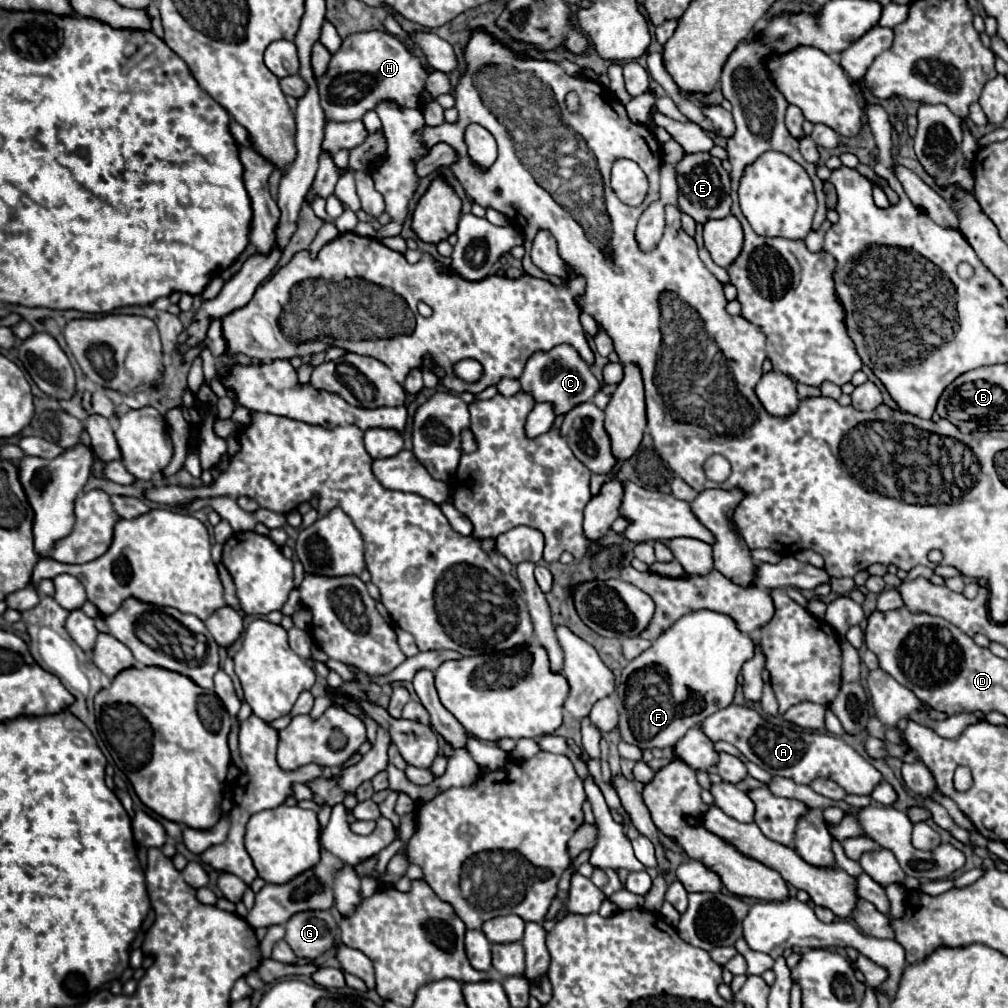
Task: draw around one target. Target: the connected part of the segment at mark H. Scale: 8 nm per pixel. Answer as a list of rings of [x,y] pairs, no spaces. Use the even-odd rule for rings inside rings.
[[[377,29],[353,33],[331,57],[329,71],[323,79],[323,111],[331,121],[357,121],[381,101],[393,101],[399,109],[423,109],[421,93],[425,81],[427,71],[423,59],[413,55],[395,35]]]

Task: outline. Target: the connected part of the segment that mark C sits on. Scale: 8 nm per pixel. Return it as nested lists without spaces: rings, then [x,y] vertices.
[[[561,343],[549,351],[533,353],[527,359],[525,371],[519,377],[519,381],[521,381],[521,389],[529,391],[535,397],[535,401],[555,401],[557,415],[563,415],[563,413],[571,411],[573,407],[585,403],[585,401],[591,401],[593,395],[601,389],[599,381],[595,379],[595,375],[589,369],[589,365],[581,359],[577,349],[567,343]]]

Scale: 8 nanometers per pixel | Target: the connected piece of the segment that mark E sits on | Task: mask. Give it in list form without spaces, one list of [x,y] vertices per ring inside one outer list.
[[[705,153],[685,155],[677,163],[677,181],[679,181],[679,209],[687,215],[691,215],[697,223],[707,223],[709,219],[723,219],[731,211],[731,187],[729,187],[729,175],[721,165],[721,159],[711,157]]]

